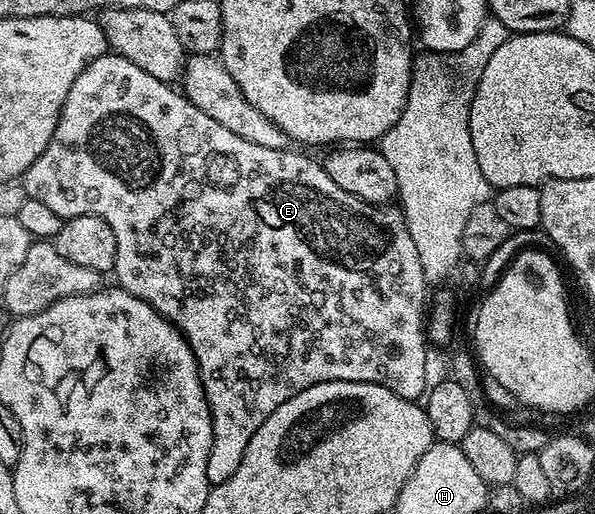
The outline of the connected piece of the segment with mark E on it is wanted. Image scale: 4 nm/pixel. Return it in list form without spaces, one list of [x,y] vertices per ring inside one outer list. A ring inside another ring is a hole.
[[[108,52],[94,58],[73,84],[54,138],[29,171],[30,177],[35,177],[34,193],[63,219],[77,216],[101,216],[105,219],[117,236],[117,260],[113,274],[119,277],[118,285],[150,302],[158,314],[165,315],[186,336],[199,362],[203,391],[211,406],[213,444],[207,475],[212,486],[225,484],[225,480],[237,472],[237,464],[241,464],[241,456],[245,456],[245,448],[253,432],[257,432],[257,428],[261,428],[261,424],[265,424],[265,420],[269,420],[269,416],[285,404],[285,400],[305,392],[305,388],[313,388],[313,384],[381,384],[397,392],[397,396],[412,400],[422,399],[428,391],[425,386],[425,358],[429,338],[425,333],[423,305],[427,302],[429,283],[421,268],[421,256],[417,256],[417,247],[413,245],[415,238],[409,236],[408,219],[403,219],[399,210],[380,208],[353,196],[353,192],[345,192],[345,188],[329,180],[318,161],[314,162],[294,149],[263,148],[261,144],[241,140],[241,136],[217,124],[213,116],[205,116],[205,112],[201,112],[201,108],[191,103],[174,85],[157,80],[157,76],[149,76],[149,72],[145,72],[145,68],[137,68],[133,60]]]

